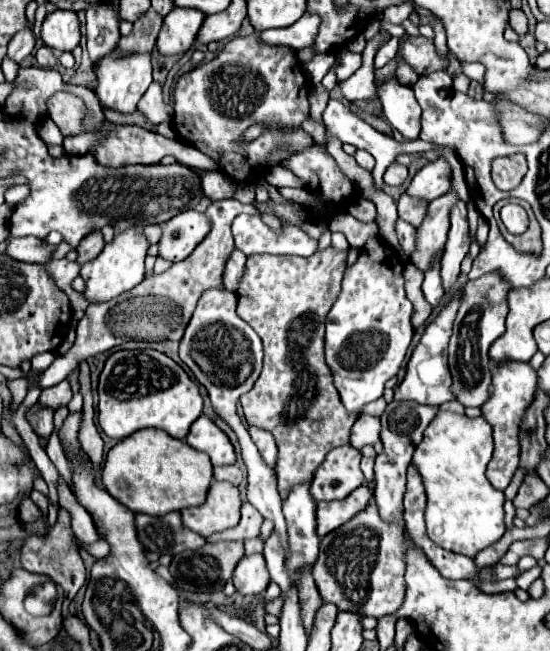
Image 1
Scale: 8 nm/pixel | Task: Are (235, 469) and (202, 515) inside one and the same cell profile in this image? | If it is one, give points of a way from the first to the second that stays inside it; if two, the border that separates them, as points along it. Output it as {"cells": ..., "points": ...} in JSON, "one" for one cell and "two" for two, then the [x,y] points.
{"cells":"two","points":[[214,480],[231,482],[231,484],[234,484],[235,486],[239,487]]}

